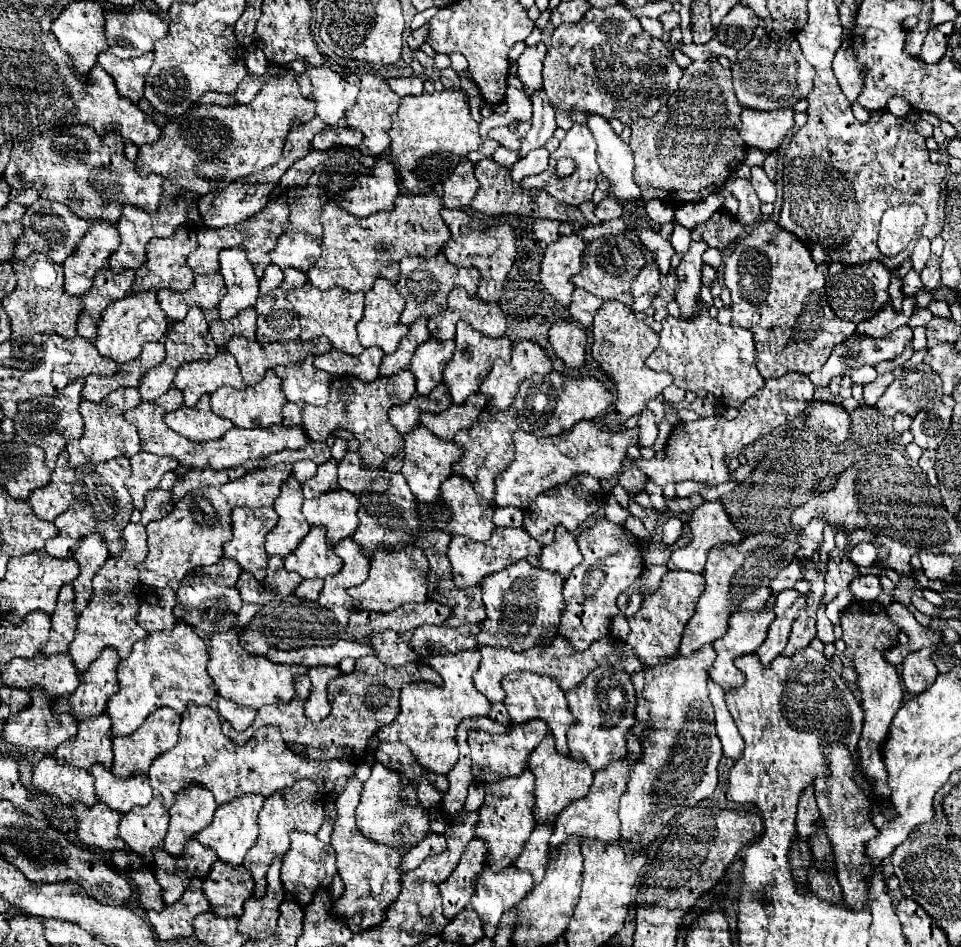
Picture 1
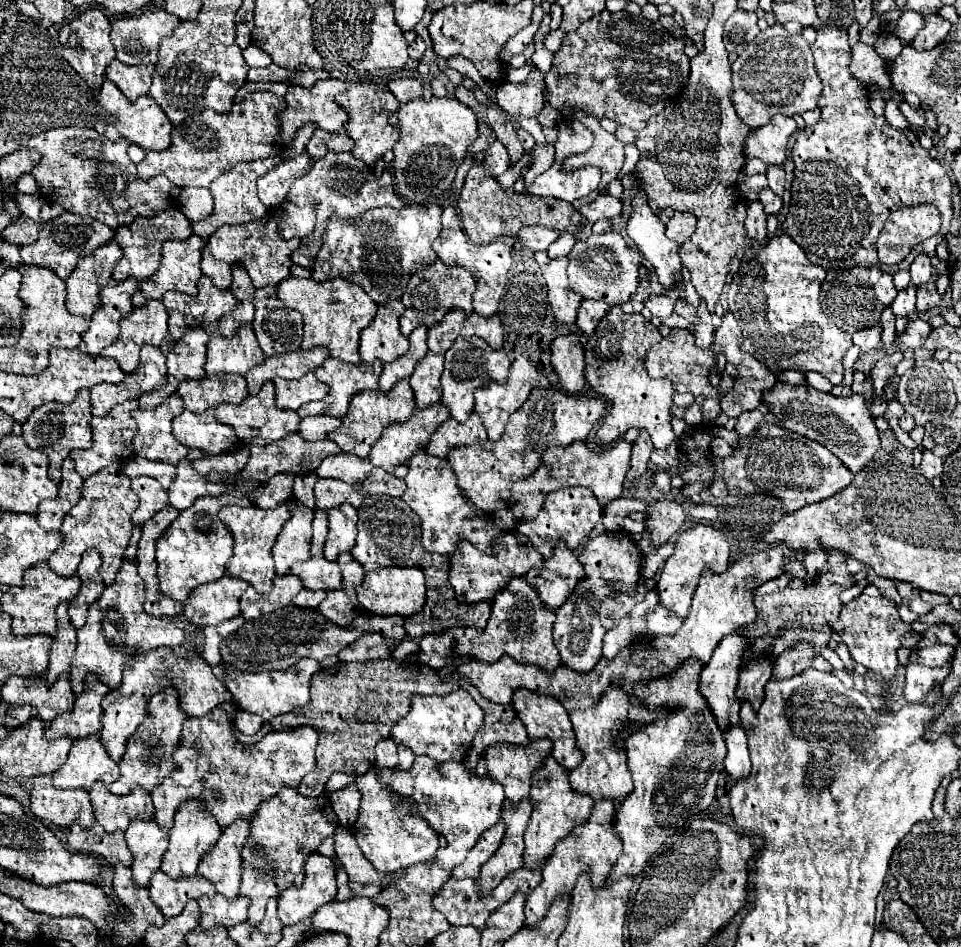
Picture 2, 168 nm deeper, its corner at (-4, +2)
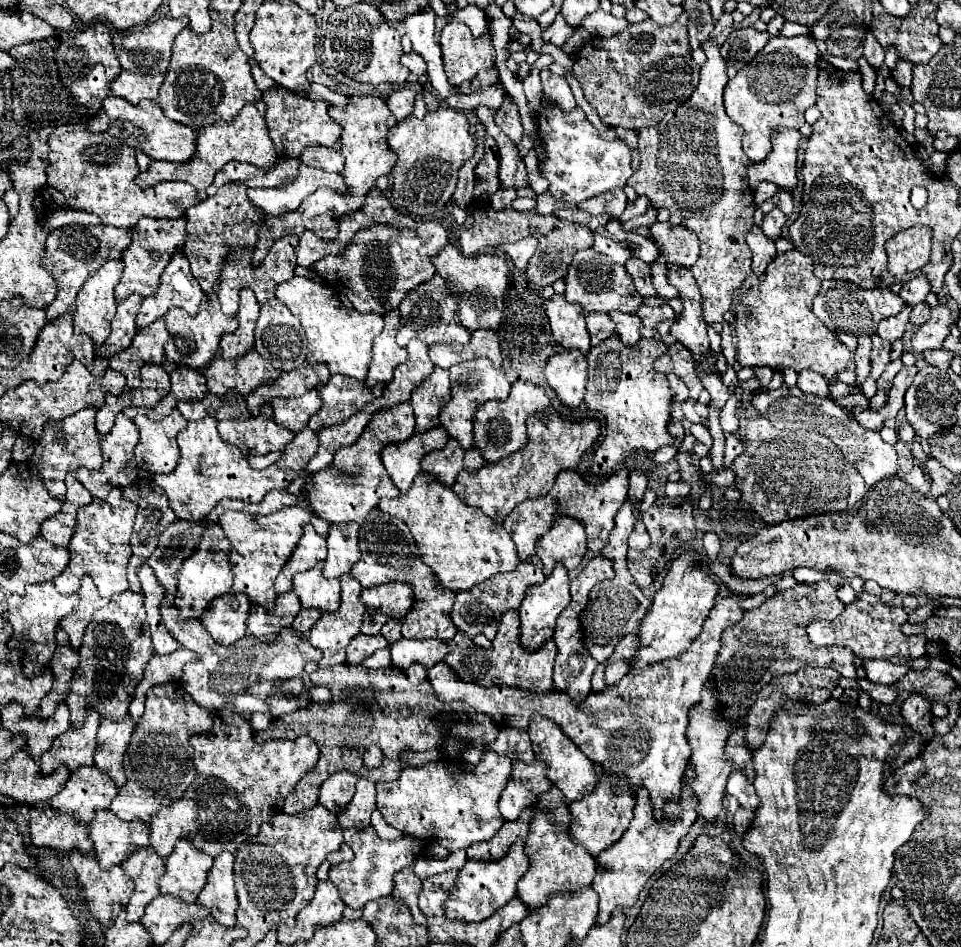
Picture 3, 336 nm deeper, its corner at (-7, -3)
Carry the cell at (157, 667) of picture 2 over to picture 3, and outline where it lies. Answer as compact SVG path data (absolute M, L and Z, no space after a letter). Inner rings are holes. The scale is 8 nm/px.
M126 715L120 723L118 721L114 723L114 721L102 717L100 727L98 727L98 747L96 747L94 763L102 771L106 771L118 787L122 787L124 779L126 779L122 759L124 759L130 739L132 739L134 727L136 725L130 715Z

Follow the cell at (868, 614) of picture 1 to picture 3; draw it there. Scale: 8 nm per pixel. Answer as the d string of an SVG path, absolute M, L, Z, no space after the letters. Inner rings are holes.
M862 593L860 599L846 605L844 613L834 621L814 621L808 625L808 637L816 647L838 645L848 647L860 661L866 659L892 659L892 657L908 657L910 655L910 637L902 633L902 625L906 623L906 611L902 607L888 607L880 603L876 595Z

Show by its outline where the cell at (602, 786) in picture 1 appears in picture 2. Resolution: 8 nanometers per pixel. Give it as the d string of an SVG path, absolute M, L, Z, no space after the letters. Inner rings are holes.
M601 800L593 806L593 814L589 822L583 826L577 826L571 838L565 838L565 842L559 842L553 856L547 860L543 868L541 884L531 892L531 896L525 902L525 928L535 928L537 922L545 918L555 898L559 896L569 898L579 874L587 872L591 886L601 888L605 884L605 878L609 876L609 870L613 868L613 862L617 862L619 854L621 854L621 842L613 832L613 804L609 800L605 802Z

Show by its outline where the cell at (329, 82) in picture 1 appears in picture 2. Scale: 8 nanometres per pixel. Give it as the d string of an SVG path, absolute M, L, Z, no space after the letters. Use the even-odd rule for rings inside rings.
M317 80L311 88L303 88L301 86L290 86L285 94L285 112L279 114L279 126L281 126L281 140L287 146L287 142L293 142L293 134L305 126L307 122L317 124L321 130L327 132L339 132L345 122L347 122L347 114L341 106L335 104L335 96L339 92L345 92L345 82L343 80Z

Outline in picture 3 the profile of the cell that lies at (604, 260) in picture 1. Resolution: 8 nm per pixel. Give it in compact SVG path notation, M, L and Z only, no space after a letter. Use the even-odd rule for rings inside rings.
M590 249L576 251L572 263L568 265L568 275L566 275L566 291L564 297L570 303L580 303L584 311L622 311L622 313L636 313L638 307L642 305L642 297L638 295L632 275L628 273L626 265L614 263L608 255Z

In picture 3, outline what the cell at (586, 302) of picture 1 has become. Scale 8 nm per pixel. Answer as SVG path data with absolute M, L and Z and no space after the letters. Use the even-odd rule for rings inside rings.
M586 313L586 325L588 325L588 333L590 333L590 343L598 345L602 339L606 339L608 335L614 335L614 323L610 319L608 313Z

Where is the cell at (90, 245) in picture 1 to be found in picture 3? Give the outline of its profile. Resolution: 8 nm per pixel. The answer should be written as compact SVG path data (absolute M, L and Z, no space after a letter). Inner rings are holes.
M108 259L96 273L92 273L86 283L82 285L78 297L76 297L76 311L74 311L74 329L78 333L86 333L92 337L94 343L104 343L104 339L110 335L110 321L116 315L116 297L114 287L122 275L124 263L122 259Z

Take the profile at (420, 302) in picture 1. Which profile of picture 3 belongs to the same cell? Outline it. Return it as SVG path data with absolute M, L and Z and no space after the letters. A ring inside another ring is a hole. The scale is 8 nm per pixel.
M438 273L430 281L408 291L408 295L404 297L404 301L400 303L398 309L400 309L402 319L400 319L400 329L398 329L396 341L402 347L406 347L410 343L410 339L414 339L414 337L422 339L426 345L440 343L440 341L468 343L468 339L470 339L470 329L466 329L458 317L460 307L458 307L456 295L452 295L452 291L444 283L444 279L440 279Z

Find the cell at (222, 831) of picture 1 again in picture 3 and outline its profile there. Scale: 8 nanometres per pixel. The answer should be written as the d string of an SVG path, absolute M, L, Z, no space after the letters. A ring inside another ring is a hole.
M224 851L214 857L214 865L208 871L204 889L198 895L198 903L212 911L212 917L228 927L236 925L236 889L234 889L234 855Z

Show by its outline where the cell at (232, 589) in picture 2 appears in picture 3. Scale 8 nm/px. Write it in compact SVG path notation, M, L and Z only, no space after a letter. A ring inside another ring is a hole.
M226 593L208 603L200 615L200 623L220 645L230 645L246 635L246 619L250 599L244 593Z

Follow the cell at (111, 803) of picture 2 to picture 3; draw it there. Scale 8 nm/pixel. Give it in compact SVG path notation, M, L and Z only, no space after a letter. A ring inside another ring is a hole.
M104 809L96 811L88 831L98 863L104 869L122 863L138 847L150 845L150 825L146 821L122 821Z

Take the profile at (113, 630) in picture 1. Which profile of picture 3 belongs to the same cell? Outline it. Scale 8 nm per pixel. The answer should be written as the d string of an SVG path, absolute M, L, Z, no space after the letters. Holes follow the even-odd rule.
M124 591L122 595L112 597L112 601L98 609L86 627L84 641L78 649L80 665L78 673L84 673L84 683L98 681L98 689L104 691L104 695L76 695L76 681L78 677L72 677L72 687L66 697L66 705L70 709L70 721L72 725L80 725L84 717L84 707L94 707L102 717L108 715L108 719L122 719L128 713L134 689L138 681L142 679L144 667L154 655L152 637L144 613L144 593L142 591Z

